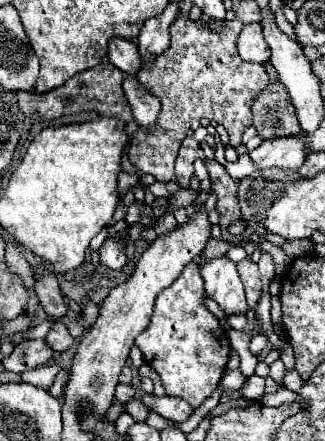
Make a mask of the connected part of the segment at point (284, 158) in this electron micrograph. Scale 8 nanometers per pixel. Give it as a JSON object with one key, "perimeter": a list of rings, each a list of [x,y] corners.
{"perimeter":[[[299,134],[295,138],[265,140],[259,148],[249,152],[249,158],[261,170],[281,168],[287,174],[297,172],[299,166],[303,164],[303,160],[305,160],[303,134]]]}

